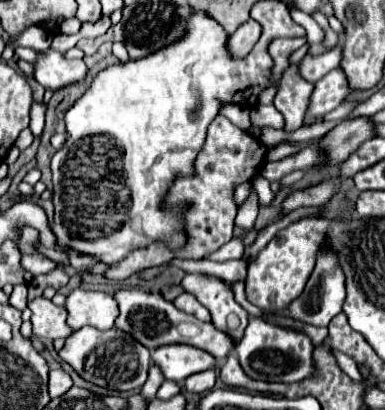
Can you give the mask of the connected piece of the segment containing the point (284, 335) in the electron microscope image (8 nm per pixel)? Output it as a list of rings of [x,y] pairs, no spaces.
[[[249,319],[243,339],[237,343],[235,351],[243,371],[251,379],[273,381],[273,383],[299,383],[307,377],[315,377],[315,361],[313,361],[313,341],[303,331],[281,329],[269,325],[263,319]]]

